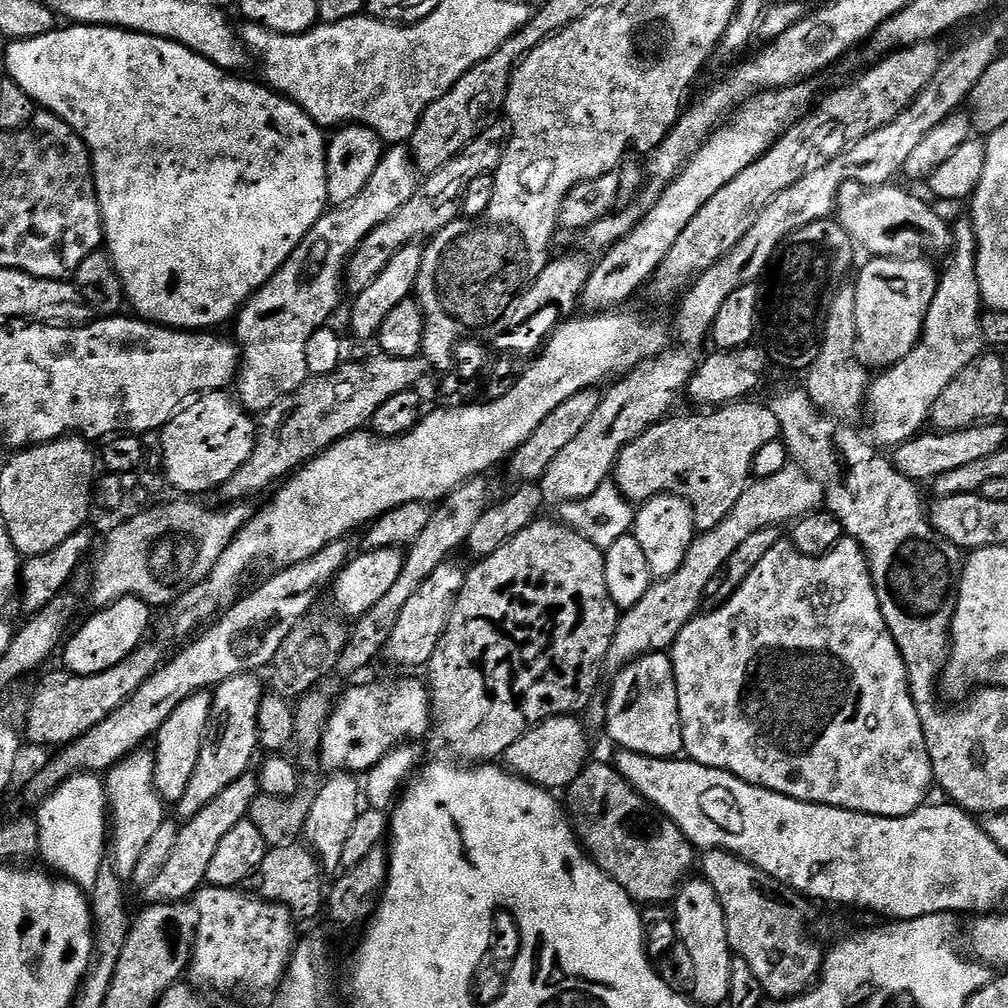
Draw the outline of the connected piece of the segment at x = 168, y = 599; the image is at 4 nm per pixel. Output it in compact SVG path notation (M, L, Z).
M192 498L176 499L180 500L130 517L109 534L92 580L92 600L97 609L127 596L138 596L156 610L163 604L175 604L191 588L208 579L226 546L250 519L249 505L244 502L233 503L225 512L219 512L195 504Z

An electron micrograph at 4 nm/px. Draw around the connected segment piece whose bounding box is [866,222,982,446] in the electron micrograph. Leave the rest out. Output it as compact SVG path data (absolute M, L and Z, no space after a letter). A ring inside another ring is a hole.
M971 223L955 225L954 243L950 255L947 257L948 269L943 269L936 285L934 302L930 302L930 310L924 319L924 330L915 348L906 354L897 364L885 368L879 373L880 377L871 381L868 389L867 407L872 407L872 424L876 427L877 445L892 444L899 446L911 440L929 423L934 402L950 386L954 377L971 362L975 356L981 355L982 344L982 301L978 274L976 273L976 231Z

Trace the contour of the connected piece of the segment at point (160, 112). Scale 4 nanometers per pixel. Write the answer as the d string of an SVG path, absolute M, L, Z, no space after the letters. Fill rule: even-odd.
M99 24L60 26L55 32L38 38L11 41L5 50L5 70L7 79L26 90L41 109L65 120L84 139L92 156L92 180L96 183L96 197L104 218L106 251L118 270L127 303L130 308L132 304L131 311L137 317L185 330L212 330L217 327L215 324L224 324L227 320L229 323L244 303L284 265L329 207L328 145L322 128L287 96L281 96L263 83L239 80L236 77L239 75L219 68L178 42Z

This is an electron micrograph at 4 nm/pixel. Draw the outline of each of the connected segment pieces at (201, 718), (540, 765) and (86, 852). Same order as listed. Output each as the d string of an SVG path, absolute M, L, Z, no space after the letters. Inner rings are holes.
M205 690L195 692L166 722L154 737L154 755L156 769L154 770L154 782L161 800L175 802L186 794L186 786L190 786L190 778L194 775L194 766L198 766L200 748L204 744L204 734L208 731L208 719L212 709L212 692Z
M575 715L551 716L549 720L535 724L530 731L522 734L522 738L518 738L518 742L514 742L514 746L504 751L503 763L516 775L523 776L540 788L567 789L568 785L574 782L574 778L578 778L589 759L587 731L589 732L589 729L585 721Z
M81 774L72 776L64 784L57 786L39 805L40 812L35 813L36 825L40 827L39 855L53 873L59 874L63 879L73 880L79 888L90 890L98 882L98 870L106 862L106 845L110 840L110 805L106 784L99 775Z

